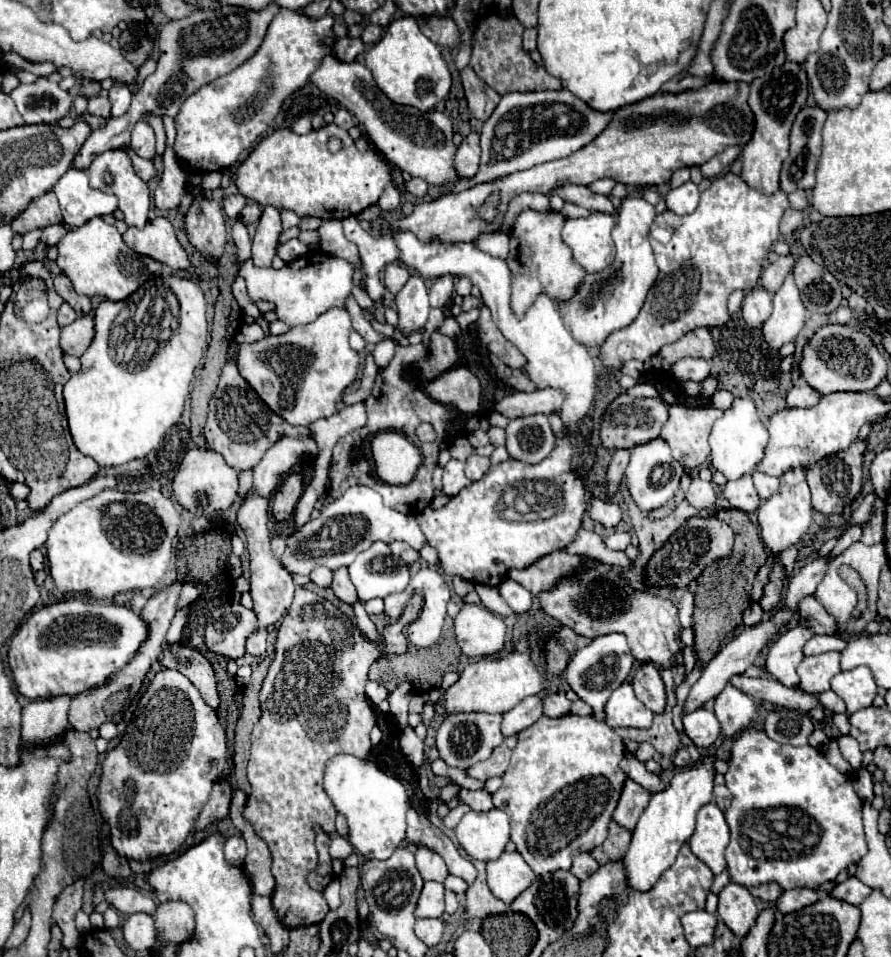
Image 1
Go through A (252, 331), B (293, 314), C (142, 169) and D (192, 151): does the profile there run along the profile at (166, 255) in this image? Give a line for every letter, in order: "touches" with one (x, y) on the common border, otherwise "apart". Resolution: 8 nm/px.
A: apart
B: apart
C: apart
D: apart

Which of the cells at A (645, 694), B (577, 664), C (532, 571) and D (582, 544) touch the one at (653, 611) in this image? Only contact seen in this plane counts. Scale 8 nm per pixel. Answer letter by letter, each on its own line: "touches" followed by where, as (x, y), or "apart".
A: touches (649, 663)
B: touches (626, 641)
C: touches (561, 577)
D: touches (603, 561)

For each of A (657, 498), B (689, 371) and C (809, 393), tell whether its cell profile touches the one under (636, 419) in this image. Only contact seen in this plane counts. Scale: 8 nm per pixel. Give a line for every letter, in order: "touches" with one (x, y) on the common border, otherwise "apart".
A: touches (645, 441)
B: apart
C: apart

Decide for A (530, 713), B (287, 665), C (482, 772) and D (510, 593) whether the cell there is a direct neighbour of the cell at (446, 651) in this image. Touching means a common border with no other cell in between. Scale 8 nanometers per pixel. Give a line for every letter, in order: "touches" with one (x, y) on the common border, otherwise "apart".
A: apart
B: touches (383, 655)
C: apart
D: apart

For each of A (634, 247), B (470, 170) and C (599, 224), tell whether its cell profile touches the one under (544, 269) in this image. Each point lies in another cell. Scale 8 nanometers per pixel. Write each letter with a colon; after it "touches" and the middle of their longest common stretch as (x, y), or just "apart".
A: touches (576, 291)
B: apart
C: touches (571, 249)

